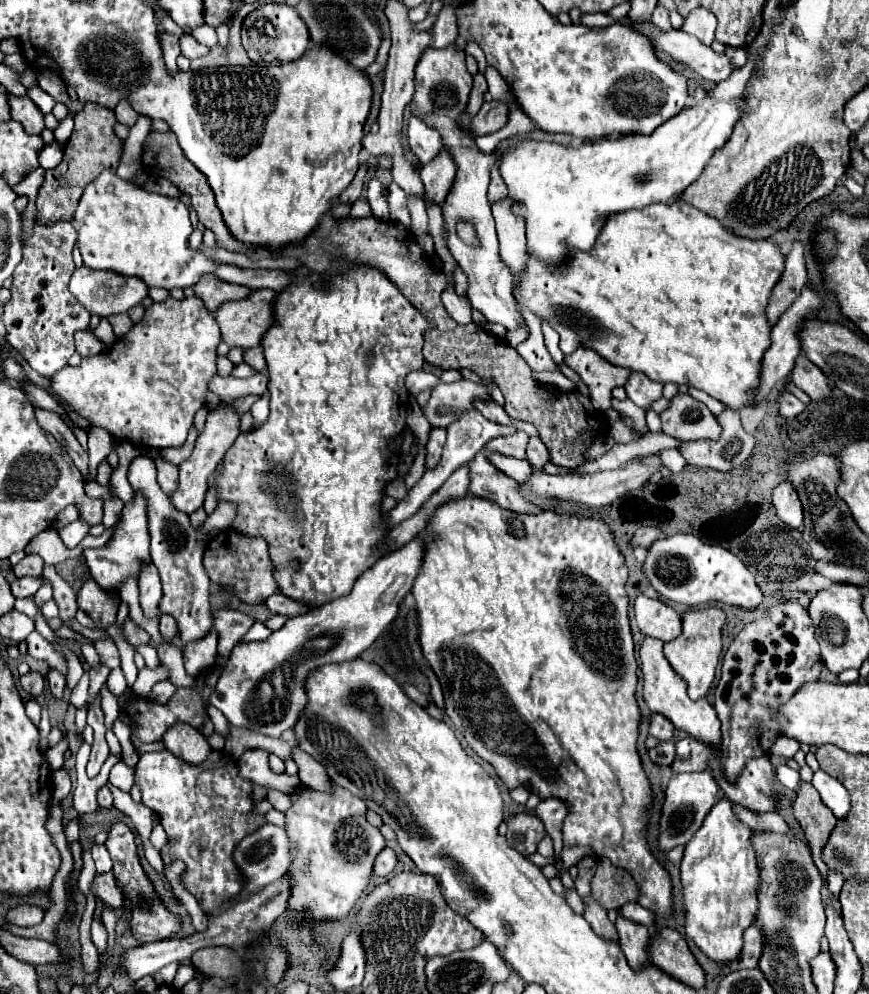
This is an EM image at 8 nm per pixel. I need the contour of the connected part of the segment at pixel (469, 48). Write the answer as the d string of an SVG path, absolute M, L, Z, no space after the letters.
M470 41L465 47L465 53L473 56L478 62L478 68L480 72L484 72L488 66L486 57L482 49L475 42Z

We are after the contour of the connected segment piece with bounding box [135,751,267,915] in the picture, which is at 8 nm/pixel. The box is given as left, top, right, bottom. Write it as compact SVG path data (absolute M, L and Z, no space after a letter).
M153 751L139 757L139 763L135 767L135 783L141 787L143 803L153 809L153 813L157 813L161 825L165 827L167 845L161 849L163 863L169 865L175 859L185 863L181 883L189 893L193 893L199 907L211 915L223 909L227 903L235 901L245 885L245 877L233 859L235 847L241 843L241 837L251 835L253 829L259 829L267 823L263 815L253 815L253 783L239 775L237 761L233 761L225 751L211 751L203 763L191 765L169 751Z

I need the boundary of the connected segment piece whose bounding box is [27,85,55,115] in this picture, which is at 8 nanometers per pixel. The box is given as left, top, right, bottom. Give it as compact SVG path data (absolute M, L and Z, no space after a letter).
M35 85L31 91L27 91L27 95L29 95L29 99L39 107L39 111L41 111L43 115L51 113L51 109L55 107L55 99L53 99L51 95L47 95L45 91L41 91L39 85Z

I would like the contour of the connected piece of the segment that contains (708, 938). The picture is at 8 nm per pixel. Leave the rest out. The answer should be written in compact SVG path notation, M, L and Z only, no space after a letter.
M719 799L703 825L697 829L689 845L685 845L683 861L681 861L681 883L683 883L683 903L685 903L685 933L693 939L693 943L717 965L727 967L737 961L743 949L743 931L757 919L757 885L759 885L759 867L755 859L755 849L751 845L753 831L741 823L733 811L733 803L729 799Z

